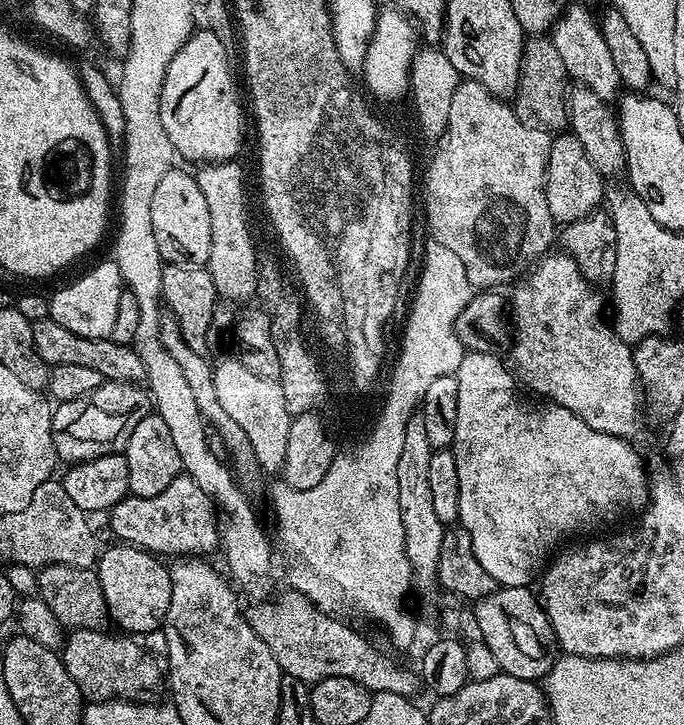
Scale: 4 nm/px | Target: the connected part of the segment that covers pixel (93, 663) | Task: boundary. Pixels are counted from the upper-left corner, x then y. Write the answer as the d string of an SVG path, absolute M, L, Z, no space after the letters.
M78 628L67 633L62 649L62 659L70 678L74 678L78 690L84 695L85 701L97 700L132 700L135 704L151 704L162 692L162 664L155 660L142 645L139 639L128 634L117 634L115 631L99 628Z

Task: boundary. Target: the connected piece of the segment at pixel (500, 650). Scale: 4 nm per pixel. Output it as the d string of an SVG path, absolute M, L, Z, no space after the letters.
M500 586L486 598L475 601L474 609L481 638L486 646L490 646L494 658L498 658L501 672L514 678L543 681L558 659L558 645L537 593L531 587Z

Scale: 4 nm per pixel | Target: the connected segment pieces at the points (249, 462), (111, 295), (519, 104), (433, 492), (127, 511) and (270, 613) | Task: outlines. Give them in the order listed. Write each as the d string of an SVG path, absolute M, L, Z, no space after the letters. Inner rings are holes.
M161 315L160 337L162 338L162 346L166 346L170 358L174 358L174 362L178 362L178 366L182 366L182 374L186 374L186 382L194 394L194 402L198 402L198 410L210 425L211 431L224 444L224 452L230 461L230 467L237 481L241 485L249 486L248 484L254 483L256 479L261 479L260 464L254 458L254 449L250 446L245 431L238 426L238 422L234 422L234 418L230 418L230 414L226 414L226 409L218 402L218 390L214 390L213 365L207 364L201 353L190 350L190 346L186 346L186 342L182 338L182 330L171 315Z
M107 258L96 264L85 276L77 278L73 284L51 293L50 319L58 322L58 326L66 326L70 334L82 334L82 338L109 339L114 330L114 322L118 318L118 298L125 292L124 282L115 259Z
M532 34L527 37L524 41L524 49L522 50L522 54L520 55L520 77L518 78L518 86L516 87L516 94L514 97L514 107L516 113L518 114L518 118L522 122L526 122L526 126L534 126L535 128L545 128L545 130L549 133L555 133L557 130L555 128L565 127L568 124L568 93L570 91L570 77L568 75L568 71L566 70L566 66L562 66L562 57L558 55L558 50L554 47L554 42L552 41L551 35L548 34Z
M455 375L443 376L426 389L424 399L420 401L418 414L426 424L426 438L432 443L433 451L430 458L429 485L430 495L433 500L434 514L444 525L452 526L460 519L460 507L458 506L458 462L456 455L452 453L452 439L458 422L458 382ZM444 448L444 452L440 452Z
M183 474L176 476L162 494L154 494L150 498L127 495L122 502L113 506L111 512L107 513L106 520L112 527L112 532L116 535L117 541L125 544L133 544L136 548L145 548L147 552L159 554L161 557L169 558L200 558L204 552L217 551L220 548L220 534L222 531L221 521L218 519L218 509L207 494L198 487L198 482L194 478Z
M295 588L276 597L271 606L254 608L246 619L269 646L281 673L314 685L323 678L351 678L370 693L386 692L412 698L422 688L419 675L396 664L374 648L360 633L342 621L324 614L315 601Z

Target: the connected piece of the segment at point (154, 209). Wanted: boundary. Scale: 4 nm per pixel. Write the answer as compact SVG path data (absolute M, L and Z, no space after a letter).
M173 166L158 182L150 205L150 223L154 225L154 242L158 242L160 259L169 264L207 265L210 258L210 209L195 175Z

